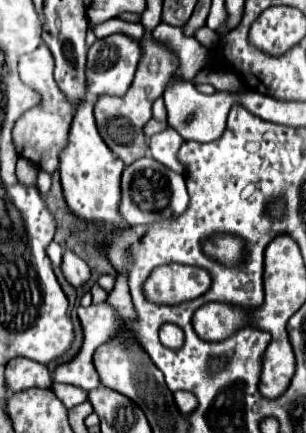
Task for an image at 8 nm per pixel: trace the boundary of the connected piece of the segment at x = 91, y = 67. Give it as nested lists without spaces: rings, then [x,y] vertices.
[[[111,34],[107,38],[95,40],[95,44],[89,48],[89,56],[87,56],[89,92],[95,96],[103,96],[103,94],[123,96],[133,82],[133,74],[137,70],[139,60],[141,60],[141,44],[139,44],[139,40],[135,40],[127,34]]]

